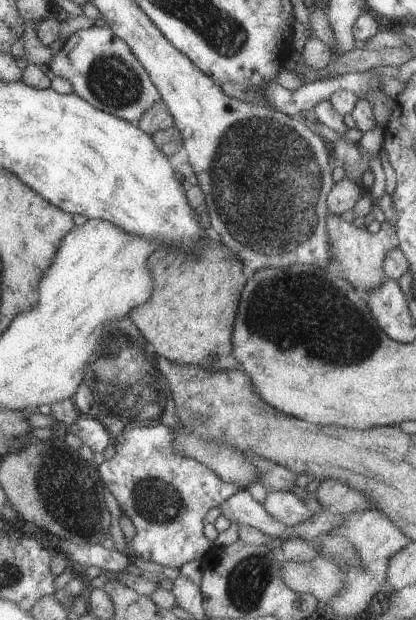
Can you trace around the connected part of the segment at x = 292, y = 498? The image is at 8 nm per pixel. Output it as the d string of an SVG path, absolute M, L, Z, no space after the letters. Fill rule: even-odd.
M268 490L266 499L261 505L275 521L283 522L287 526L299 525L305 518L313 515L303 500L289 490Z

